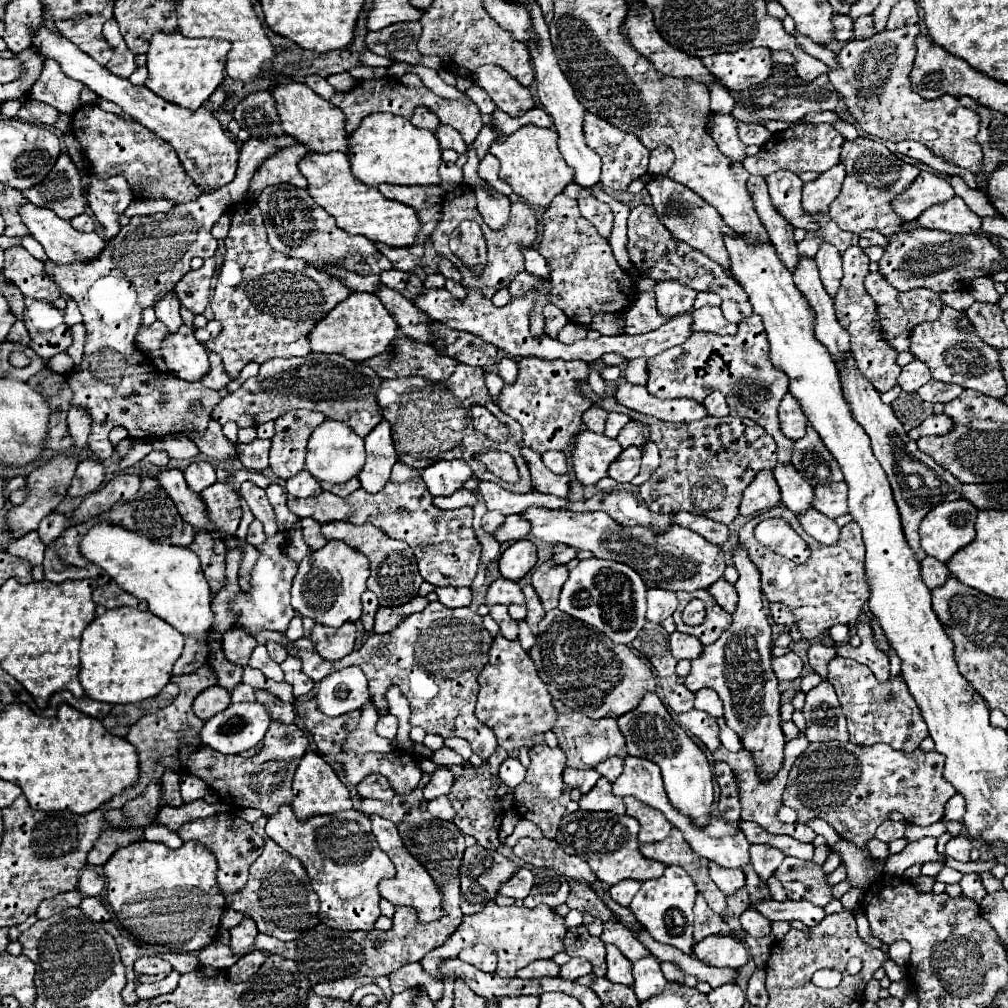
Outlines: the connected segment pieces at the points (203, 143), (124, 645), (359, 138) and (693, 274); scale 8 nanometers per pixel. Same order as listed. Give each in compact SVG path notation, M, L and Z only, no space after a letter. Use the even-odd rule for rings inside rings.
M46 27L38 29L32 45L44 57L54 57L68 77L82 81L96 95L108 101L114 101L126 115L142 123L160 139L168 141L176 149L186 173L194 179L196 185L202 185L206 191L214 191L234 179L238 157L240 157L240 145L228 137L228 133L220 127L218 119L214 119L214 115L208 109L200 107L198 111L190 111L190 109L182 109L180 105L170 105L168 101L162 101L162 97L158 97L156 93L150 93L150 89L132 85L128 79L112 75L106 67L98 65L92 57L82 53L70 41L66 41L60 35L52 35Z
M132 607L108 609L82 633L80 685L86 695L102 703L140 703L154 697L172 677L172 665L180 657L184 637L150 611Z
M372 113L362 119L360 127L350 137L352 175L366 185L438 185L438 165L442 163L442 149L432 131L418 129L408 119L392 113Z
M638 205L630 211L628 217L628 255L634 267L638 267L644 277L658 277L658 281L678 279L684 285L696 289L696 291L712 291L722 297L722 313L724 319L730 323L742 323L746 317L752 315L750 301L746 293L740 289L738 281L734 281L722 265L712 261L708 255L704 255L698 249L692 249L690 245L678 241L672 237L672 233L662 225L662 221L656 217L654 207L650 205Z

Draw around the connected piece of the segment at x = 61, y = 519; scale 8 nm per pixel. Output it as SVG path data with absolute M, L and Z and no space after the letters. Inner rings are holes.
M50 513L48 517L44 517L44 519L40 521L38 535L40 535L42 543L44 543L44 545L48 545L50 541L58 539L66 527L68 527L68 525L66 525L66 515L60 515L60 513Z

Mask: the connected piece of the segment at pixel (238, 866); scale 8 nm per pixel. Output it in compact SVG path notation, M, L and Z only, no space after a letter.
M216 813L210 817L190 821L190 823L182 825L178 835L184 841L194 839L194 841L200 841L202 845L206 845L208 849L212 849L212 853L216 855L216 861L218 861L218 887L224 897L238 893L246 885L248 867L262 853L262 847L264 847L264 839L254 833L252 825L232 813Z

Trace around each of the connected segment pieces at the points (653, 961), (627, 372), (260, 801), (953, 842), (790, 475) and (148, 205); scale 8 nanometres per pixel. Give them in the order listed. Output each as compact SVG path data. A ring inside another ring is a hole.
M650 955L646 959L638 959L634 963L632 973L634 973L634 979L636 979L632 987L634 987L634 993L636 993L640 1003L658 995L658 993L662 993L666 983L668 983L662 969L660 969L660 961L654 955Z
M635 358L629 360L628 363L624 363L622 371L624 371L624 377L628 383L634 383L634 385L646 385L648 381L648 363L646 358Z
M272 721L270 729L262 739L262 749L250 757L242 759L238 755L220 755L212 749L200 749L190 755L188 769L192 775L202 777L208 787L212 787L222 803L234 807L256 807L266 815L278 813L282 805L292 803L292 777L308 749L308 737L294 723L284 725L280 721Z
M958 835L958 837L952 837L948 843L946 843L946 855L948 857L954 857L958 861L970 861L970 851L972 851L972 841L964 835Z
M776 465L772 471L780 491L782 491L782 503L796 515L812 509L814 501L814 489L800 477L800 473L792 465Z
M134 199L128 209L126 215L134 217L134 215L154 215L154 213L166 213L168 209L172 209L174 203L170 201L144 201L144 199Z

